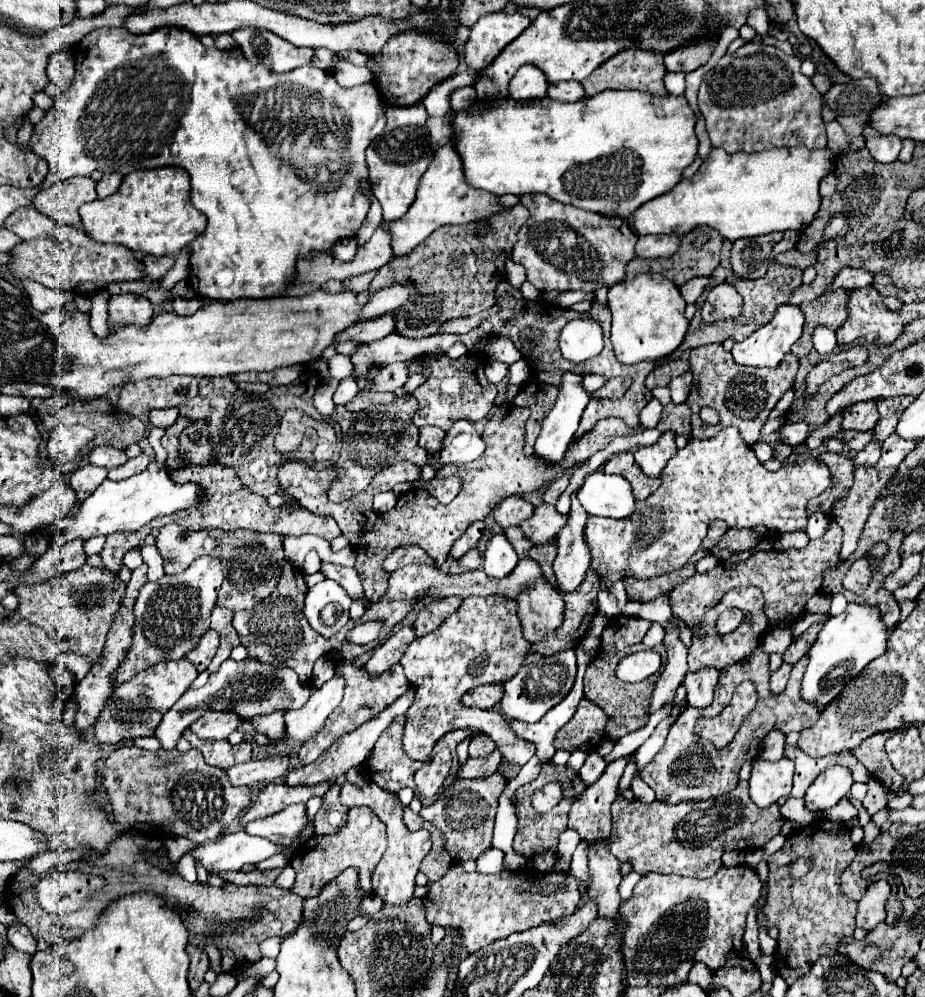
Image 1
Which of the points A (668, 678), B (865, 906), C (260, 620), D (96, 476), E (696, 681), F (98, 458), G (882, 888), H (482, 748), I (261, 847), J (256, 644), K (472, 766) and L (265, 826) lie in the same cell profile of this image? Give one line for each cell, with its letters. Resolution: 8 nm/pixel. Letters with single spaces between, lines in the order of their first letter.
A
B G
C J
D
E
F
H
I
K
L

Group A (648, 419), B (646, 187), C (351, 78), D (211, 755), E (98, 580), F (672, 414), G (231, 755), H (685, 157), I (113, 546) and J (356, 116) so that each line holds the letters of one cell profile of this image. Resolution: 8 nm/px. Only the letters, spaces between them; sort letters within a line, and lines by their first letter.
A
B H
C
D G
E
F
I
J

